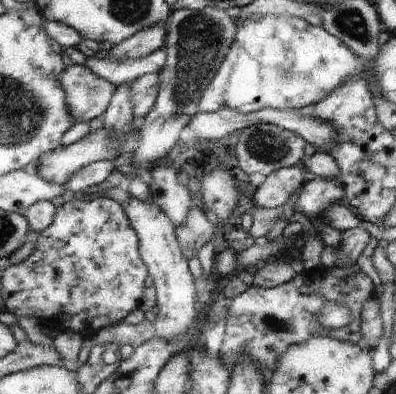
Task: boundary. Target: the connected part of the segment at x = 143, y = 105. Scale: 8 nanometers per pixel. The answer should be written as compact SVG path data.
M146 74L132 84L132 112L136 119L144 119L156 105L160 91L159 74Z

